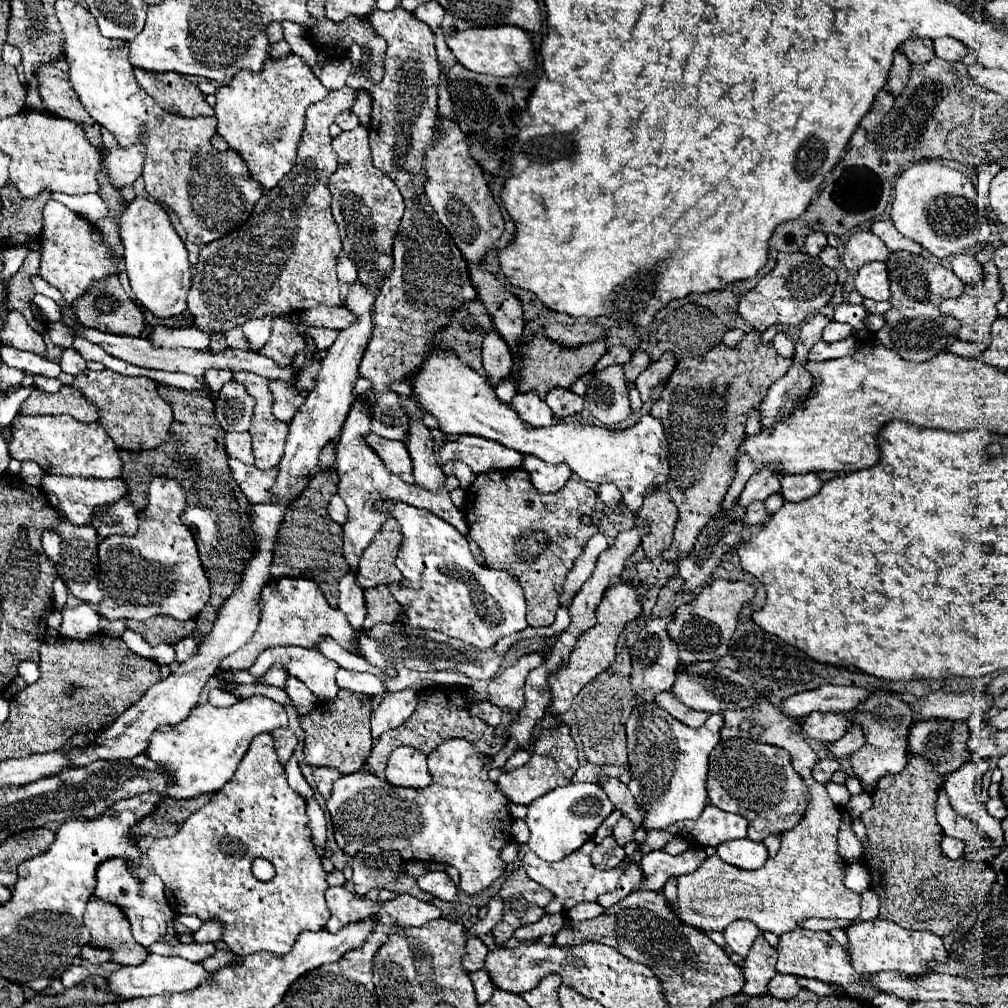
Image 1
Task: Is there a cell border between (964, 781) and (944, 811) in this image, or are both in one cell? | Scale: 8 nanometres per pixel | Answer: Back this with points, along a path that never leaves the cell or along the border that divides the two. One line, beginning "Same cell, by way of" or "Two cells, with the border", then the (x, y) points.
Two cells, with the border (944, 785), (950, 805), (959, 814), (969, 817), (990, 840), (990, 847), (979, 851)

